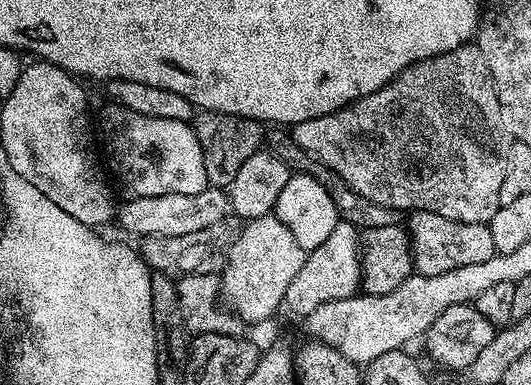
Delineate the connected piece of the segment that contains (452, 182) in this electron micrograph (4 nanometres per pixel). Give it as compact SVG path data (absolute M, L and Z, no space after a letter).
M469 42L458 46L449 52L438 54L429 60L420 60L416 64L411 64L406 70L402 70L399 75L390 81L386 86L382 86L379 90L372 92L369 95L363 96L358 100L353 100L345 108L338 108L336 112L330 114L322 114L322 118L310 118L306 122L298 122L291 125L290 134L294 138L294 142L298 142L298 146L302 146L302 150L306 150L306 154L313 156L318 162L322 162L322 166L330 166L330 170L334 170L334 174L338 174L342 178L342 182L346 182L346 186L350 186L350 190L354 190L354 194L362 194L362 198L370 198L370 202L378 202L378 206L386 206L387 208L394 208L404 214L411 214L414 212L433 212L442 218L450 218L458 222L466 222L467 224L487 224L488 221L494 218L494 214L500 209L500 195L502 194L502 178L506 178L506 162L504 157L506 155L505 141L500 141L500 120L502 124L502 113L500 111L500 99L496 93L496 87L492 81L490 74L490 66L486 66L486 58L482 58L482 50L475 42Z

